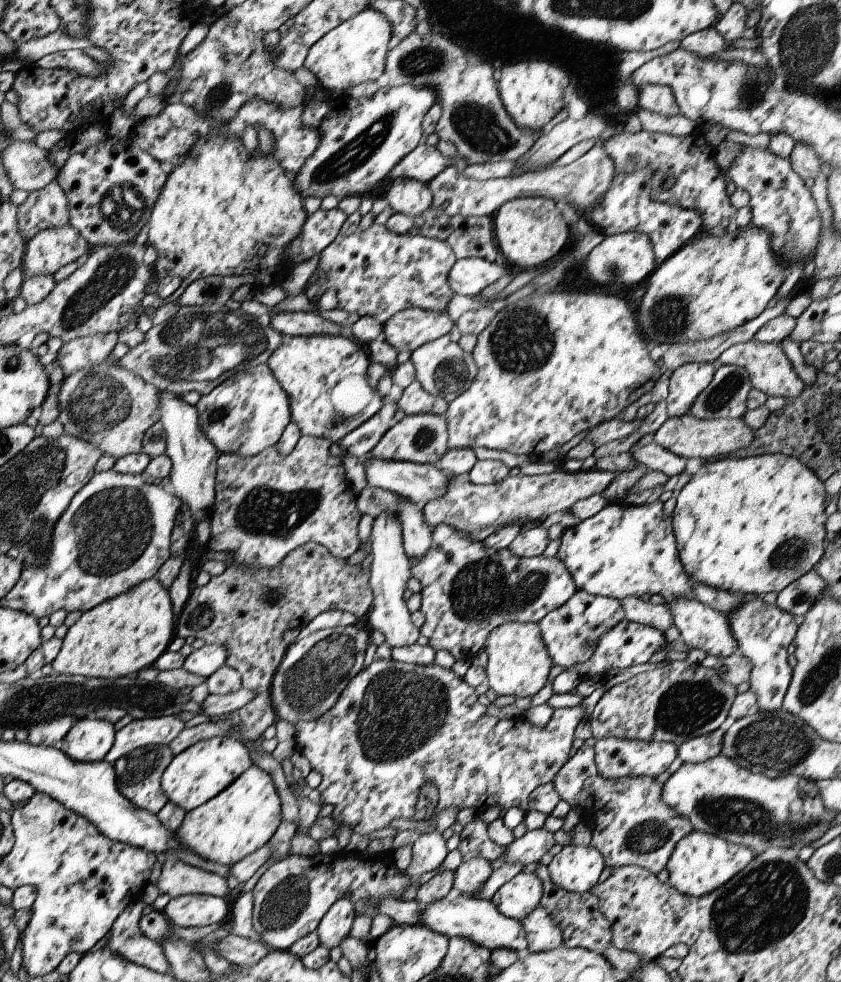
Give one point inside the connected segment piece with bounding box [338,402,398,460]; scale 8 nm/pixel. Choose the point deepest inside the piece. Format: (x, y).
(360, 442)

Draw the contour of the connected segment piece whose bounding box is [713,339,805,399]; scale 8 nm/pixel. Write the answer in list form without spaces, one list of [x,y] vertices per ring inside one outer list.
[[[753,339],[746,343],[734,344],[724,350],[713,363],[716,369],[725,365],[737,365],[744,368],[748,372],[752,387],[764,392],[767,397],[781,396],[788,399],[799,396],[805,388],[805,383],[798,377],[798,372],[793,368],[786,354],[775,343],[764,343]]]

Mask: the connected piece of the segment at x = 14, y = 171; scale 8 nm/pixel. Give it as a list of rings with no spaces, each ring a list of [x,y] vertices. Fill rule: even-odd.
[[[34,141],[12,142],[2,152],[2,163],[14,189],[28,193],[42,190],[59,174],[49,152],[39,148]]]

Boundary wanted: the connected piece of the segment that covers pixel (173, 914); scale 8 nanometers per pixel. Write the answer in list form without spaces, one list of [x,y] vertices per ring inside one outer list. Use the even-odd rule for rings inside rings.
[[[181,895],[171,898],[162,912],[169,922],[185,928],[204,928],[228,922],[231,917],[231,908],[226,900],[213,895]]]

